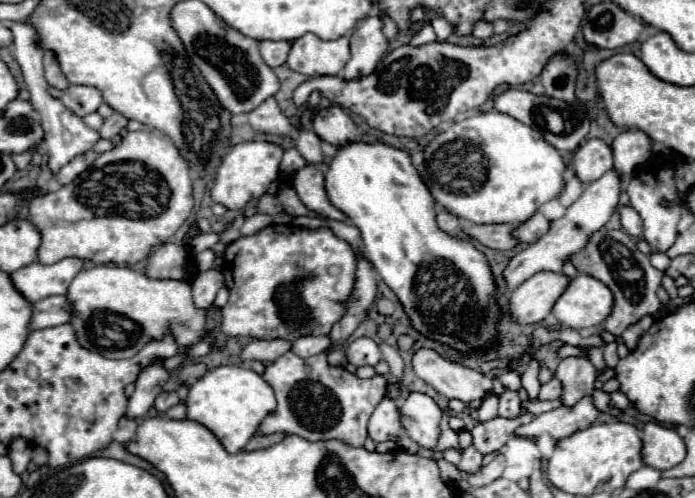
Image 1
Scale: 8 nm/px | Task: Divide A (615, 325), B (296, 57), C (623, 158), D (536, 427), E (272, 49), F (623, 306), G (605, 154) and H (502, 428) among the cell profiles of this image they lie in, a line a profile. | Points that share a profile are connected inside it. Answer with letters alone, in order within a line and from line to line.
A F
B
C
D
E
G
H

